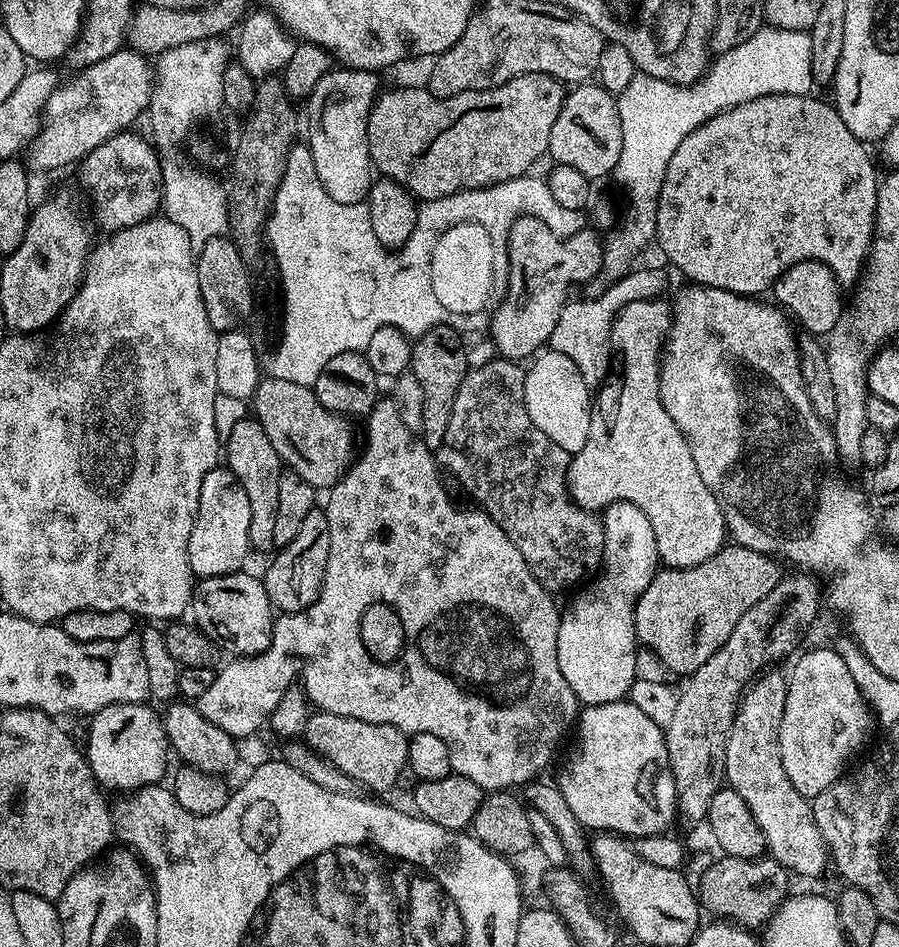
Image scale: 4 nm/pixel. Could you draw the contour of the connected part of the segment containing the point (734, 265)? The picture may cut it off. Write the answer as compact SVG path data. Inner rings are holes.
M778 94L754 98L750 102L742 102L738 106L719 112L704 124L698 125L693 132L686 134L674 150L674 158L670 158L670 166L666 166L666 178L662 182L662 194L658 198L658 226L656 240L664 251L664 256L684 276L689 276L691 283L706 288L724 288L728 292L736 292L749 298L759 297L773 287L778 275L779 266L797 264L803 260L817 260L835 274L841 285L848 286L856 279L861 279L866 268L866 261L872 251L872 238L876 234L876 190L878 175L872 160L868 157L865 145L850 130L846 130L846 122L837 114L835 107L824 100L815 100L815 95L795 96L794 94Z

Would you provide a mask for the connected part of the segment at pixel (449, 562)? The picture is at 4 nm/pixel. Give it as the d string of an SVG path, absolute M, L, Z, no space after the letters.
M391 398L377 399L376 404L368 412L366 423L368 423L368 437L364 440L364 449L362 449L361 452L359 449L358 455L353 459L343 478L327 493L328 504L325 503L323 505L324 513L326 514L326 522L330 522L330 558L326 558L324 585L320 591L320 597L318 597L309 608L305 608L303 612L290 612L277 615L272 625L270 646L265 652L259 652L256 656L242 656L229 659L229 664L226 665L227 663L225 663L223 667L213 675L210 686L206 686L206 694L202 694L202 698L198 702L199 715L205 716L210 722L214 722L214 726L218 726L222 730L229 732L233 738L257 735L257 733L261 731L260 727L262 727L263 724L265 727L265 725L271 721L272 712L275 711L278 704L282 702L284 695L295 685L292 683L295 682L296 675L300 672L300 664L308 664L308 677L304 680L302 691L319 711L338 714L346 718L354 718L362 722L389 724L405 734L434 734L437 738L442 738L442 742L446 742L446 750L450 750L450 766L455 775L461 776L462 778L470 778L470 782L474 782L488 794L503 792L505 790L516 790L516 787L519 789L521 786L527 785L529 782L535 781L537 777L539 777L536 775L551 762L552 755L555 754L556 747L560 744L560 739L568 732L568 727L570 727L571 724L573 727L578 720L578 701L576 695L574 694L574 690L570 690L570 682L566 682L566 678L562 678L562 670L558 666L558 626L560 625L562 615L561 609L559 607L556 609L556 604L552 601L555 600L553 593L543 588L543 586L537 582L532 571L528 569L526 558L522 558L518 546L514 546L514 542L510 542L510 538L506 538L502 526L495 524L495 522L488 517L488 513L481 510L479 507L471 506L472 508L459 508L459 506L448 497L448 492L444 489L443 482L440 481L442 472L438 467L438 460L434 455L433 449L427 448L424 445L423 439L421 439L417 433L412 432L410 426L406 426L406 422L402 422L402 414Z

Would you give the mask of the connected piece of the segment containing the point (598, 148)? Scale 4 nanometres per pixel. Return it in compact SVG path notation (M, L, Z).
M581 82L565 95L564 105L550 130L550 142L547 155L557 164L574 166L574 170L586 174L588 179L596 182L599 176L611 177L616 171L616 163L622 154L622 122L618 118L616 96L607 92L596 82Z

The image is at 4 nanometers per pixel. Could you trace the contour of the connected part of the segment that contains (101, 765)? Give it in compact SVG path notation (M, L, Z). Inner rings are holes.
M147 703L112 705L91 717L86 755L92 777L101 789L132 794L159 785L168 768L170 745L161 713Z

